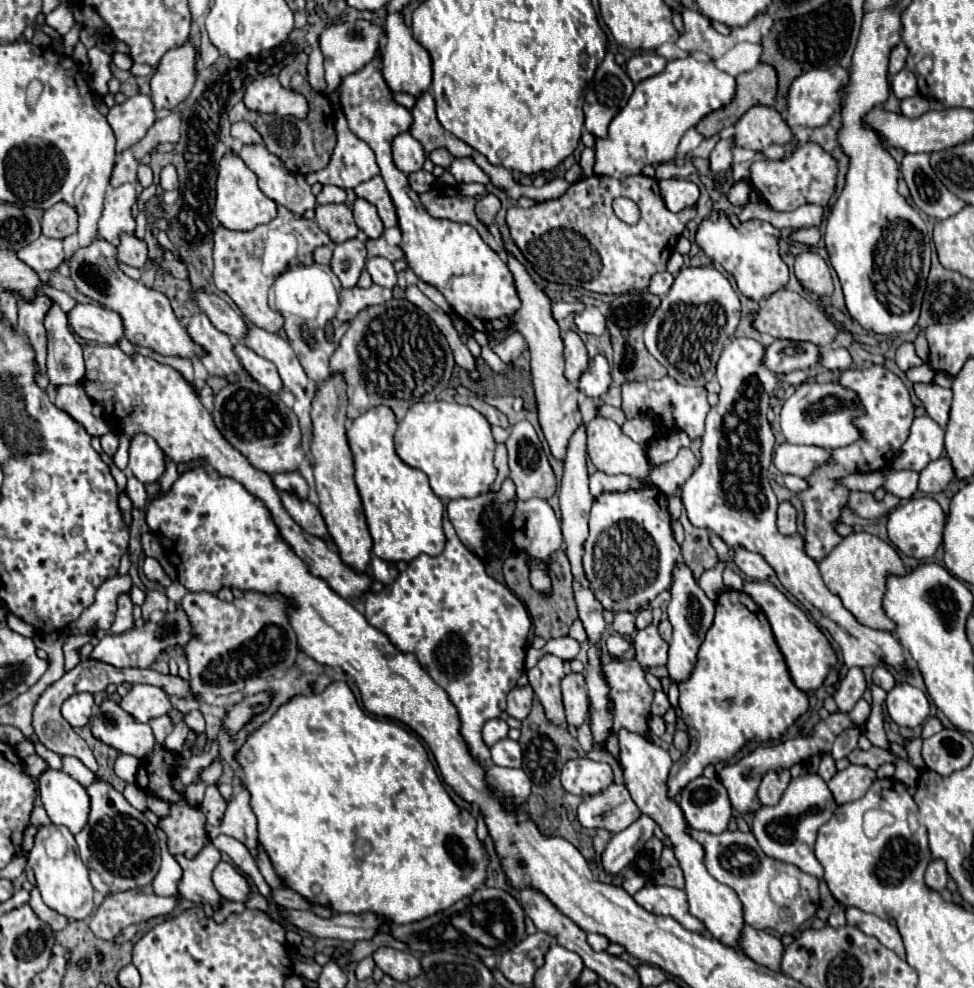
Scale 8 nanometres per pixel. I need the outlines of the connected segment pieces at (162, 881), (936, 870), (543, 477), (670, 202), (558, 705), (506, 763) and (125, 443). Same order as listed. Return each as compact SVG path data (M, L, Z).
M147 810L143 813L156 828L161 848L161 869L157 873L157 877L153 879L153 891L157 891L157 895L163 897L171 897L177 893L177 883L181 879L181 867L177 865L177 861L173 859L173 855L167 851L167 837L162 829L158 826L159 818L151 811Z
M933 859L933 861L929 863L929 867L927 867L925 883L927 883L931 889L935 889L935 891L943 891L945 885L947 885L947 879L949 879L949 875L947 875L947 865L945 865L945 861Z
M519 421L517 425L511 427L511 435L507 439L507 451L509 451L509 469L511 469L511 479L517 487L517 497L519 499L531 499L531 497L541 497L549 499L555 493L555 475L553 469L547 461L547 455L541 447L541 441L529 421Z
M661 179L659 189L669 211L683 211L699 199L699 187L687 179Z
M547 653L535 667L527 669L529 685L545 707L545 715L551 723L565 723L563 699L561 699L561 679L565 677L565 661Z
M501 739L491 747L491 761L499 767L511 767L511 769L519 769L523 763L523 753L517 741Z
M119 435L119 447L115 455L113 456L113 461L115 465L120 469L124 470L129 461L129 445L130 440L126 435Z

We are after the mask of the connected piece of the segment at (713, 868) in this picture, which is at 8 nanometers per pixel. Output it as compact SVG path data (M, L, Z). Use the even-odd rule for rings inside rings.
M687 829L689 835L701 843L703 851L705 851L705 867L707 871L723 885L731 887L739 901L743 903L743 919L747 925L755 927L755 929L773 929L779 935L795 935L817 911L819 907L819 879L801 873L795 865L787 865L783 861L771 859L767 857L757 839L753 837L753 833L743 833L743 831L725 831L721 835L711 835L705 831L697 831L697 829ZM781 873L789 873L799 881L799 889L807 891L807 897L795 897L795 901L791 905L777 905L771 899L769 893L769 885L771 881L781 875Z

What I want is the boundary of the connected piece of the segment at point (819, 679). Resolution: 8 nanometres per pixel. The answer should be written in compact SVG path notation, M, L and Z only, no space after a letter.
M745 581L743 591L765 611L765 615L767 615L767 619L771 623L775 641L777 641L777 645L779 645L779 649L781 649L781 653L785 657L785 663L787 663L787 669L789 669L789 675L791 675L795 687L799 691L803 691L803 693L817 691L823 685L823 681L825 681L831 665L837 661L835 651L831 649L827 637L775 585L761 583L761 581Z

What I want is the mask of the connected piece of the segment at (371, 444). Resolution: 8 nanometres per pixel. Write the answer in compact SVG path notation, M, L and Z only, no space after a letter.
M373 407L351 421L347 441L355 461L355 483L373 537L373 553L385 561L413 561L419 553L437 557L445 549L445 505L429 487L423 471L405 465L393 449L397 421L389 407Z

